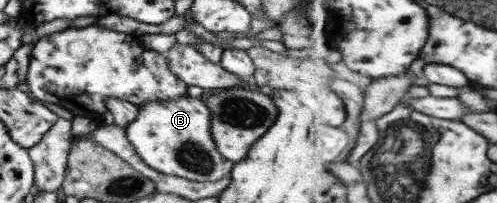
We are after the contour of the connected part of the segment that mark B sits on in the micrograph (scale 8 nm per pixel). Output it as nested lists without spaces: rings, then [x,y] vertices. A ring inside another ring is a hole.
[[[182,95],[177,99],[168,99],[165,101],[147,101],[138,106],[138,114],[135,119],[128,123],[124,128],[125,139],[133,147],[135,153],[141,158],[141,161],[148,165],[152,170],[164,173],[165,175],[174,175],[182,177],[189,181],[219,181],[228,176],[234,162],[225,159],[216,149],[211,132],[209,132],[209,110],[204,103],[197,98]]]

